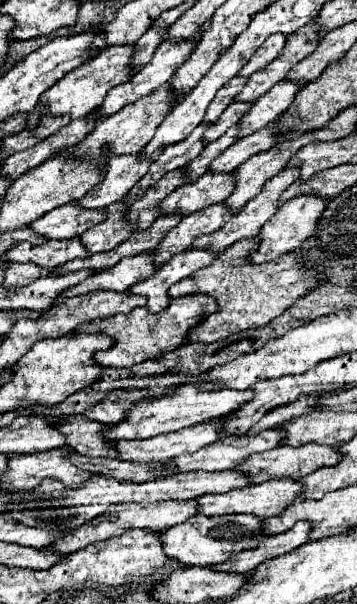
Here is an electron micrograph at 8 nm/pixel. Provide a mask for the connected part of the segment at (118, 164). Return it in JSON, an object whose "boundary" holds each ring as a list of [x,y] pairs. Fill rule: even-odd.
{"boundary":[[[143,153],[131,157],[111,157],[105,167],[105,179],[75,203],[85,209],[97,209],[123,201],[123,197],[147,173],[153,161],[155,157],[143,157]]]}

